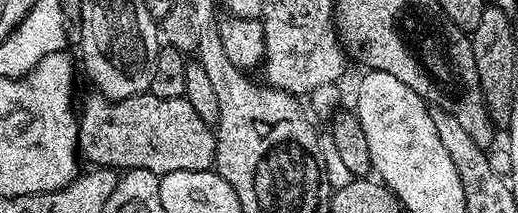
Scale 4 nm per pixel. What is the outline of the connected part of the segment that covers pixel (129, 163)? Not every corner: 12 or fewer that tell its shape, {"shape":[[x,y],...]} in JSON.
{"shape":[[150,91],[78,109],[92,167],[157,175],[216,164],[185,97]]}

